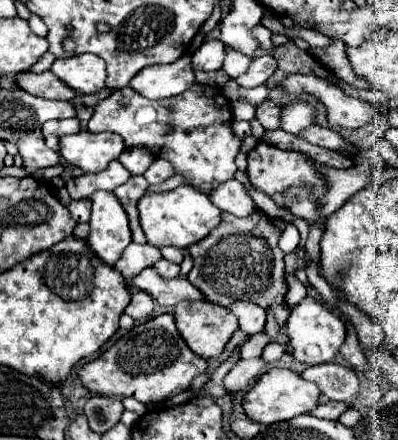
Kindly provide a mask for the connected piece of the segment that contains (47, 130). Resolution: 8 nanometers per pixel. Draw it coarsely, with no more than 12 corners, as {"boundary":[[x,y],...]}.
{"boundary":[[77,117],[53,119],[43,125],[43,135],[69,135],[81,129]]}

